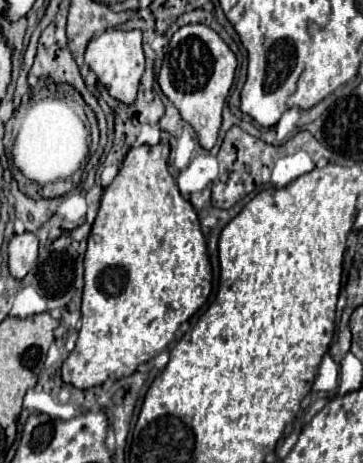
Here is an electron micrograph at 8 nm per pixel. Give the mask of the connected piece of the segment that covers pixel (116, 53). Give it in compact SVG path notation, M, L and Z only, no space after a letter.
M108 29L94 37L86 47L86 65L96 73L98 81L108 89L108 93L130 105L136 99L140 77L144 73L144 53L142 53L142 31L120 31L120 29Z

